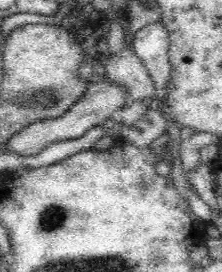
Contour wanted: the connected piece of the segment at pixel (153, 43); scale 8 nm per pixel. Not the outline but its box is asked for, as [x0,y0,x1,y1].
[128,24,169,92]

